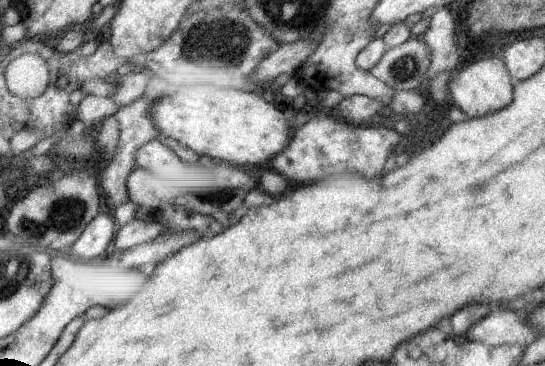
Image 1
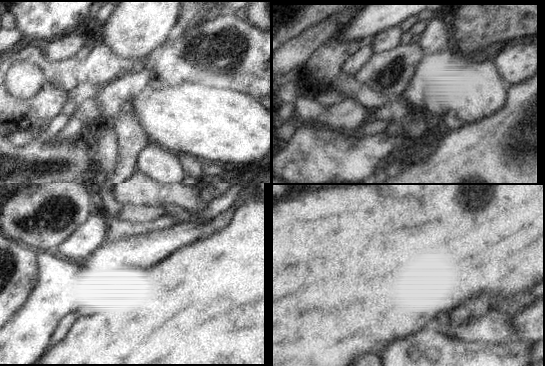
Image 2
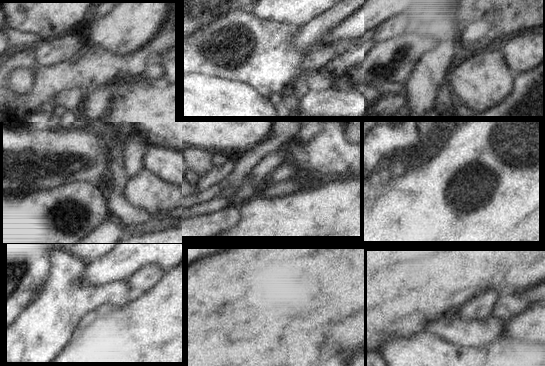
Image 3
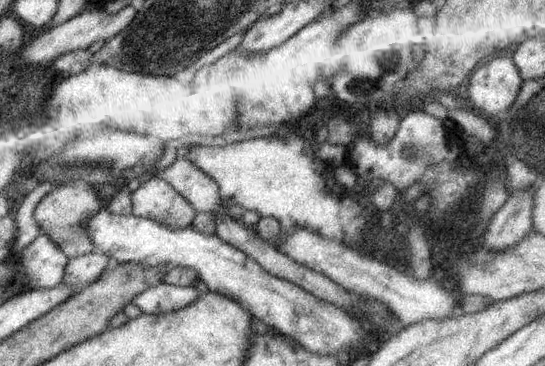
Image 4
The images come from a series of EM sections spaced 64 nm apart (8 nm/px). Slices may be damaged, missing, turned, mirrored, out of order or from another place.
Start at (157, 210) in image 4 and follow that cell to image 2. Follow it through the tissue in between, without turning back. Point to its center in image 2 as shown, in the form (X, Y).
(131, 188)

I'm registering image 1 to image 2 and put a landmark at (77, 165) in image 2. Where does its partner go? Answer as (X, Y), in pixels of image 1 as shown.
(80, 163)

